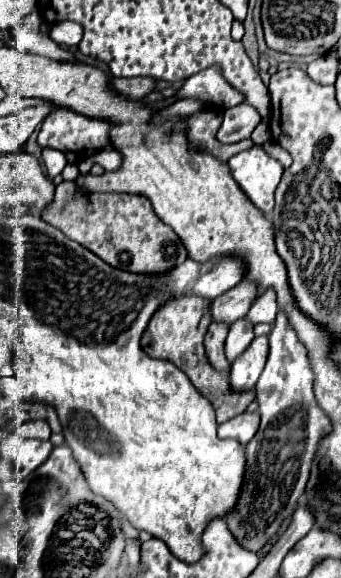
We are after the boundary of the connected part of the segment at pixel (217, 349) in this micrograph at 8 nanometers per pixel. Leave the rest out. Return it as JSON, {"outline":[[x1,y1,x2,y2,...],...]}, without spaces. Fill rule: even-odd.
{"outline":[[211,322,209,332,205,336,205,350,207,350,209,362,219,372,227,372,227,368,231,368,229,360,223,354,223,340,227,338,227,328,229,328,229,324]]}

